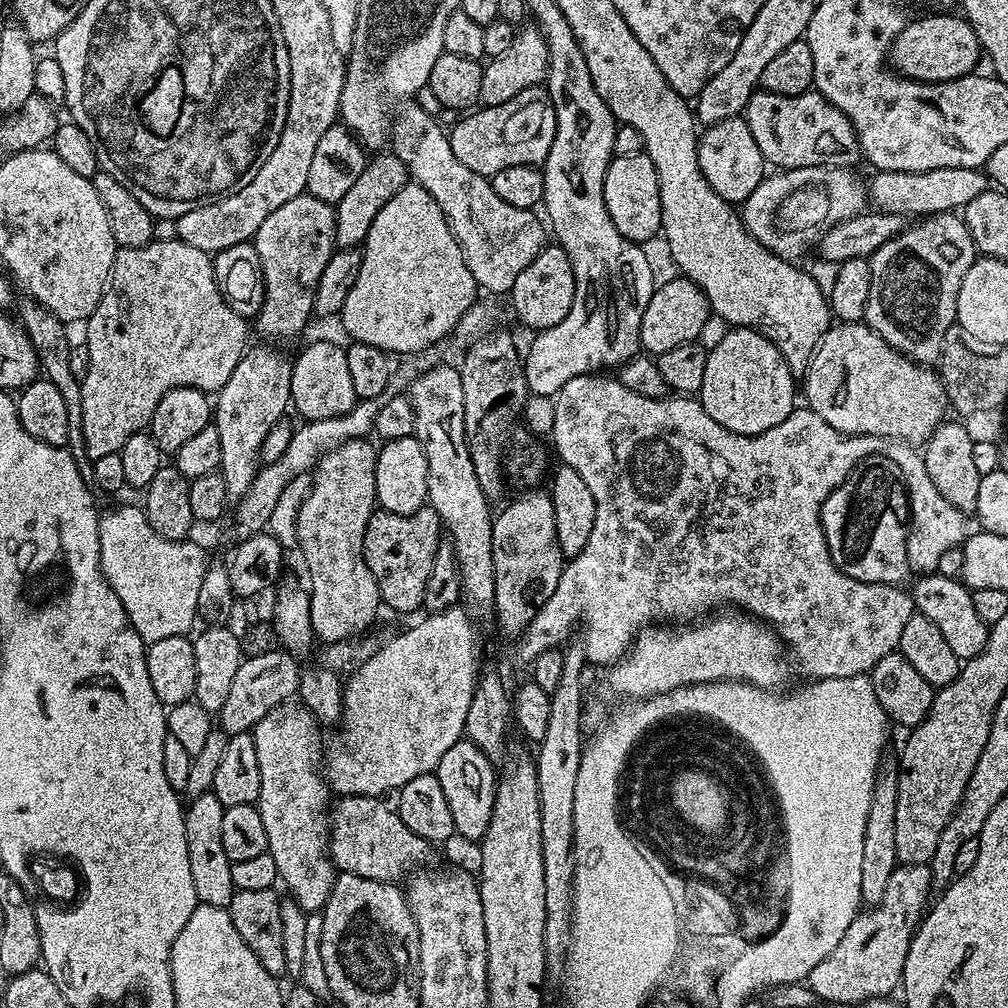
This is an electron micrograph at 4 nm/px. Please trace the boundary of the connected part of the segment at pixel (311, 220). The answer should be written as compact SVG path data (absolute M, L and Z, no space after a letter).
M310 195L295 196L290 198L290 202L284 203L282 206L278 206L278 210L274 210L274 214L270 214L270 218L266 218L266 222L262 222L262 226L258 226L254 237L254 243L258 250L258 258L260 259L260 265L262 266L262 272L264 274L264 301L262 302L262 310L254 318L254 328L261 332L264 336L269 336L269 341L280 342L276 340L292 340L304 327L308 324L308 319L313 319L314 313L312 311L312 303L316 297L316 287L318 286L318 280L322 278L322 270L326 270L326 262L330 262L333 252L336 251L336 210L333 205L322 202L318 198L314 198Z

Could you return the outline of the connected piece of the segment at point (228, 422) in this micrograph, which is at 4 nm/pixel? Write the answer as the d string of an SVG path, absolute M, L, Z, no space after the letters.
M249 347L238 362L238 366L234 366L234 374L230 374L226 386L222 386L214 396L214 423L222 441L222 462L218 471L220 477L226 482L226 494L232 502L239 502L246 494L246 490L250 490L250 484L254 482L256 473L262 467L260 459L262 442L266 442L266 434L270 434L270 426L274 426L274 422L285 419L287 412L284 411L289 411L292 402L290 382L293 361L287 360L276 349L279 347L268 347L272 348Z

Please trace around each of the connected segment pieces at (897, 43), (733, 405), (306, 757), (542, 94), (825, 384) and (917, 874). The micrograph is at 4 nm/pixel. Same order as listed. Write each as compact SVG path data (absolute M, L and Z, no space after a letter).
M944 10L924 15L928 16L921 20L909 19L894 38L888 52L891 67L909 80L923 80L930 84L973 75L977 71L976 63L982 60L982 49L968 21L963 15L949 14Z
M736 326L728 330L716 345L711 345L706 358L706 370L702 373L698 399L706 414L710 414L710 418L714 418L718 426L726 426L726 430L739 436L757 436L770 430L770 426L778 426L778 422L782 422L792 413L798 400L798 384L792 380L795 380L794 373L788 369L788 364L775 342L767 340L761 332L756 332L753 328Z
M300 702L279 704L251 731L254 746L258 750L258 774L262 774L258 807L262 814L262 823L266 826L267 852L278 866L282 884L288 887L287 895L306 913L321 911L326 906L338 875L330 851L330 787L322 775L320 731L322 728L316 717Z
M547 87L527 88L522 90L522 94L514 94L510 102L502 102L498 106L480 106L471 114L461 116L464 117L450 128L448 141L454 150L454 158L478 174L491 178L498 174L498 170L506 170L506 166L540 166L546 154L550 154L556 115Z
M836 322L829 327L814 350L808 371L803 373L802 396L808 399L805 400L807 407L818 414L818 418L826 418L834 430L851 436L885 436L891 440L905 440L913 446L923 445L932 437L936 427L945 419L944 411L948 412L950 408L941 377L931 367L903 356L863 322Z
M900 864L890 874L890 880L886 885L885 897L882 898L877 905L869 907L867 910L861 910L856 913L854 922L850 922L850 926L846 926L846 934L842 934L842 942L838 942L838 946L834 946L834 950L830 950L830 954L826 954L826 958L822 958L822 962L818 962L818 966L814 966L814 970L810 970L806 981L809 988L814 990L814 994L821 1001L829 1000L832 1004L855 1004L861 1006L867 1000L878 999L880 997L891 997L895 988L896 991L901 987L904 979L904 967L906 966L906 954L910 950L910 942L914 938L917 928L920 926L920 921L926 915L926 909L929 907L930 899L928 900L928 892L933 891L932 886L932 870L928 864Z

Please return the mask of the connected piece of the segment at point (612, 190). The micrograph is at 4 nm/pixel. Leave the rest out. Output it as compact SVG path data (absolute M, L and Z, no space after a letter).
M646 153L613 156L608 163L604 179L604 197L606 210L618 230L628 240L645 242L652 235L661 231L660 227L660 187L658 174L654 170L654 162Z

